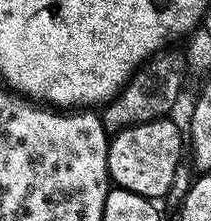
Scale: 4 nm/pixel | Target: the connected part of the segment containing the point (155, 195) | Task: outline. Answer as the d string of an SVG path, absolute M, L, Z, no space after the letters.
M171 118L159 119L156 123L147 123L131 127L119 132L108 144L108 178L119 190L138 193L138 197L160 201L163 195L168 195L172 191L172 186L176 183L176 170L180 167L180 153L185 152L186 139L180 136L178 128L172 124Z

